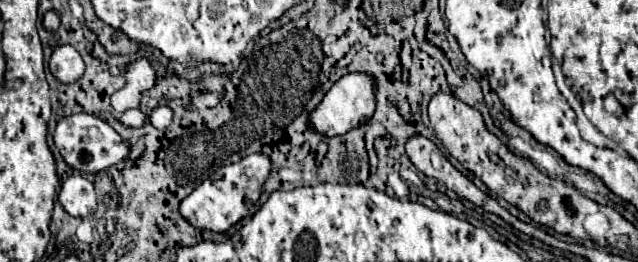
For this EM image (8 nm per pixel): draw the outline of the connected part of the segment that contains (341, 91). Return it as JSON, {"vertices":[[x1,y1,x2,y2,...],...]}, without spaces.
{"vertices":[[348,73,340,81,334,83,334,87,324,95,320,107,312,111,312,127,316,131,334,137,334,135,344,135,354,127,364,125,376,109,376,79,374,75,368,73]]}

